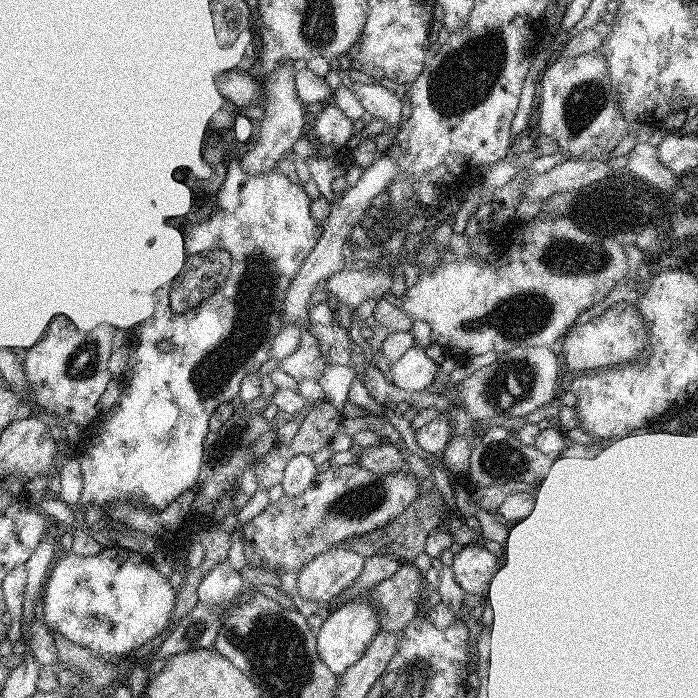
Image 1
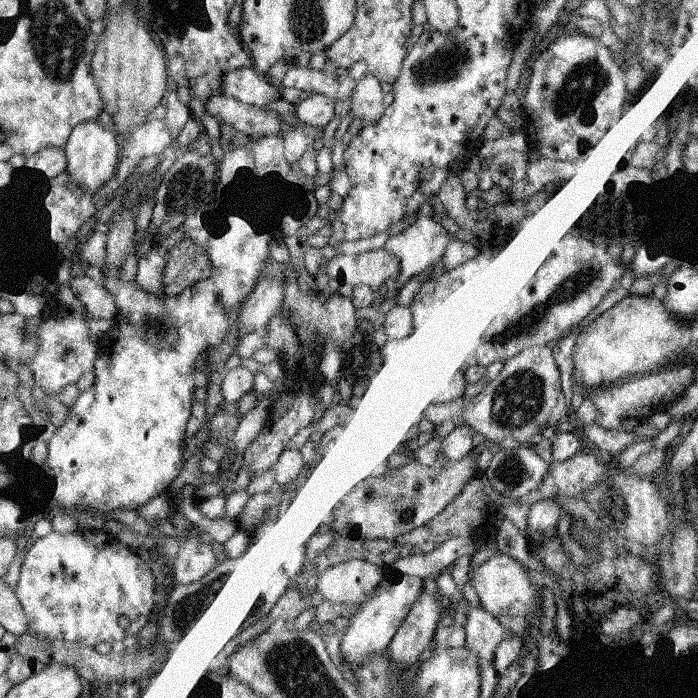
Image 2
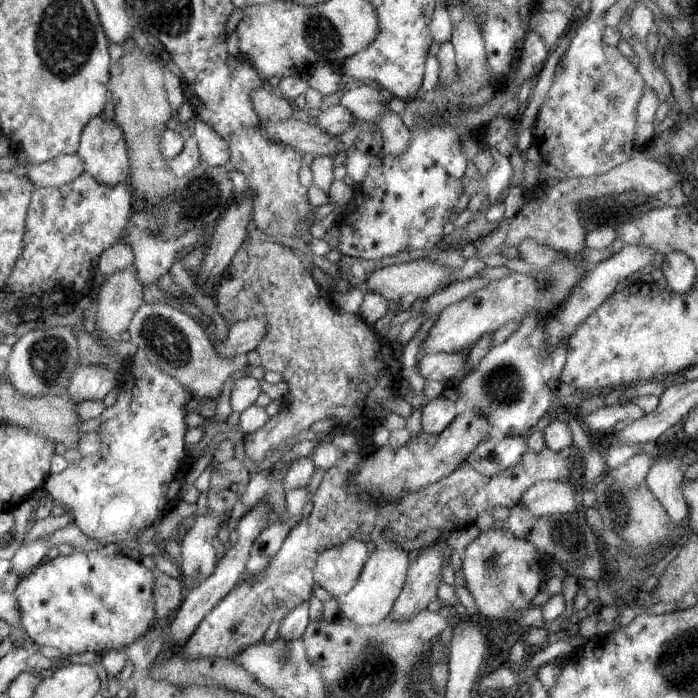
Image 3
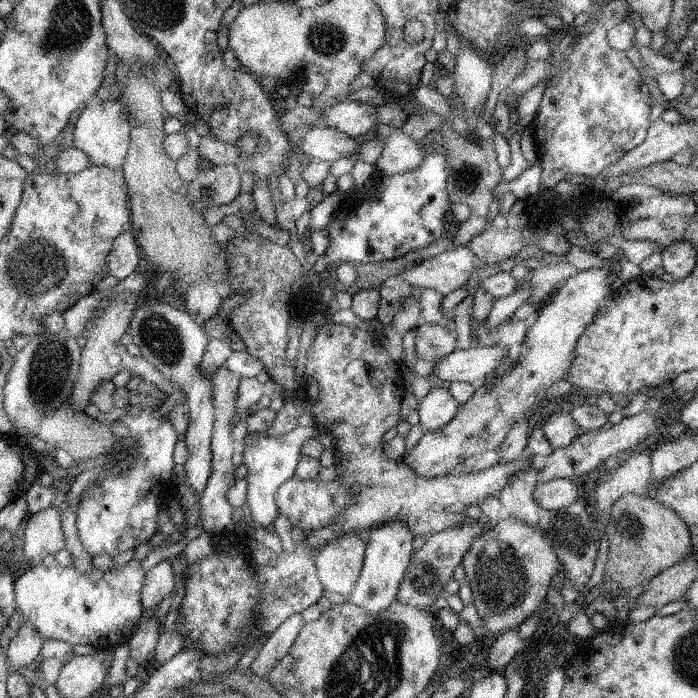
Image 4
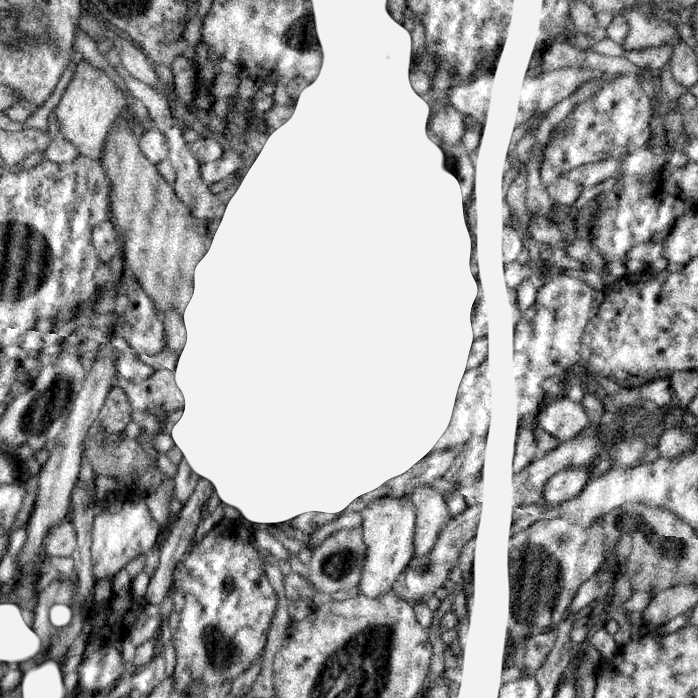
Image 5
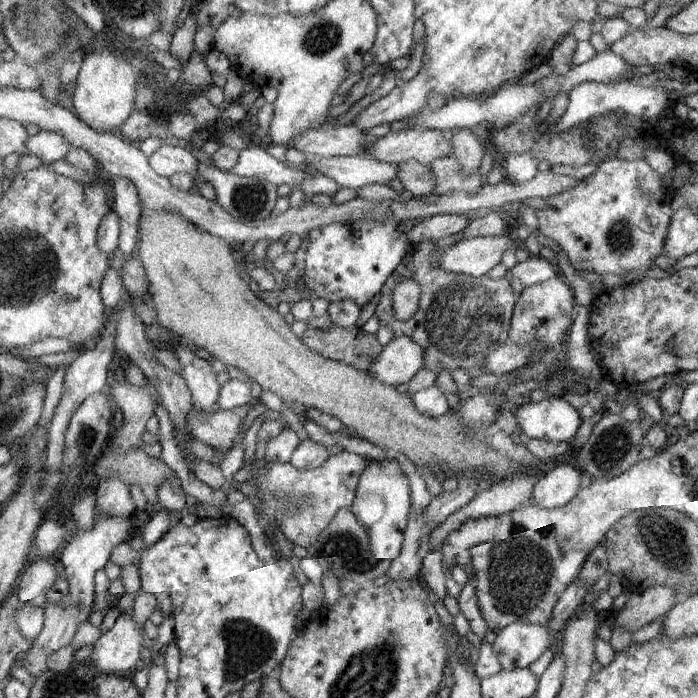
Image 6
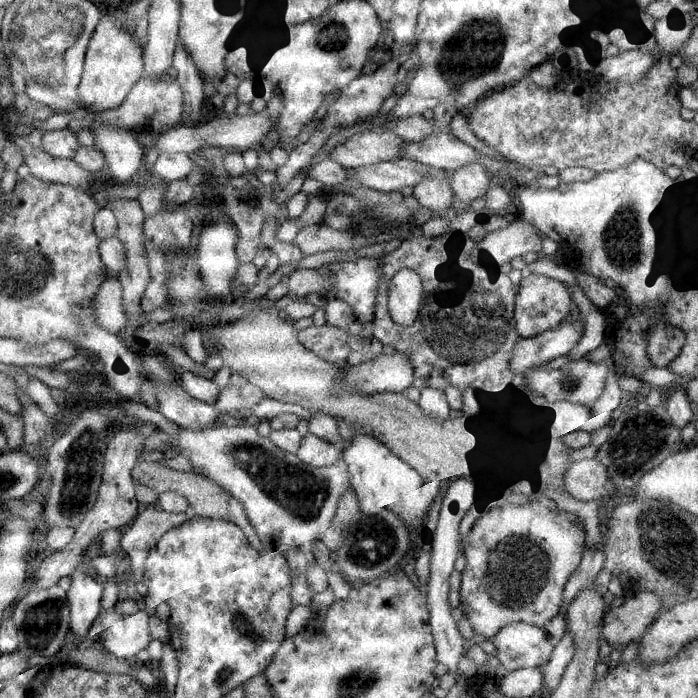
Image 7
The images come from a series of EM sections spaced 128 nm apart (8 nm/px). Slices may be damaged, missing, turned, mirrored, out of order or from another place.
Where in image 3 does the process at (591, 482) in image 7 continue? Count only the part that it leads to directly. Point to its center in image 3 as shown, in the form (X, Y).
(548, 498)

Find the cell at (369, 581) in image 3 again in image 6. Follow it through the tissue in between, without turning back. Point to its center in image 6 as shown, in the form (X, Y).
(382, 504)

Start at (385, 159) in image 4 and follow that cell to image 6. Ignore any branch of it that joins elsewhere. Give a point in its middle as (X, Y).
(420, 181)

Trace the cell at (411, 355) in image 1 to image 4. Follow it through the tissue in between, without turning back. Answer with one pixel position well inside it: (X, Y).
(466, 366)

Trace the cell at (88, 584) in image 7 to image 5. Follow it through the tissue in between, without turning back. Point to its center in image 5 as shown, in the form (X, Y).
(127, 529)

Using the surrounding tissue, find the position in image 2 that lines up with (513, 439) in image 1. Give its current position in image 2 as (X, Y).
(528, 451)

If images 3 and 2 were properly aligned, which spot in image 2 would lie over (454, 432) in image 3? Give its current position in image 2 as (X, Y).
(474, 449)

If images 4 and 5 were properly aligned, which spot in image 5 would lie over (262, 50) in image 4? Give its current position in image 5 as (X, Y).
(239, 44)

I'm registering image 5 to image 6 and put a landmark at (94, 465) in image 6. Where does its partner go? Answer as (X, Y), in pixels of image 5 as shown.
(115, 466)

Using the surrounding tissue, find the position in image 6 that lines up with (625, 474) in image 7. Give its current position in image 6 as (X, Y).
(601, 482)

